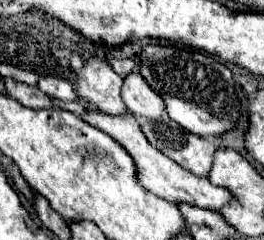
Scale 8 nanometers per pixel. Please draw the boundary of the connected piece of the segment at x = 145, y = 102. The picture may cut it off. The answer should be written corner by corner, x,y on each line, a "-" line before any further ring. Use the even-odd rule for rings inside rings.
128,73
122,83
122,101
136,117
158,119
164,115
164,101
150,89
140,73

